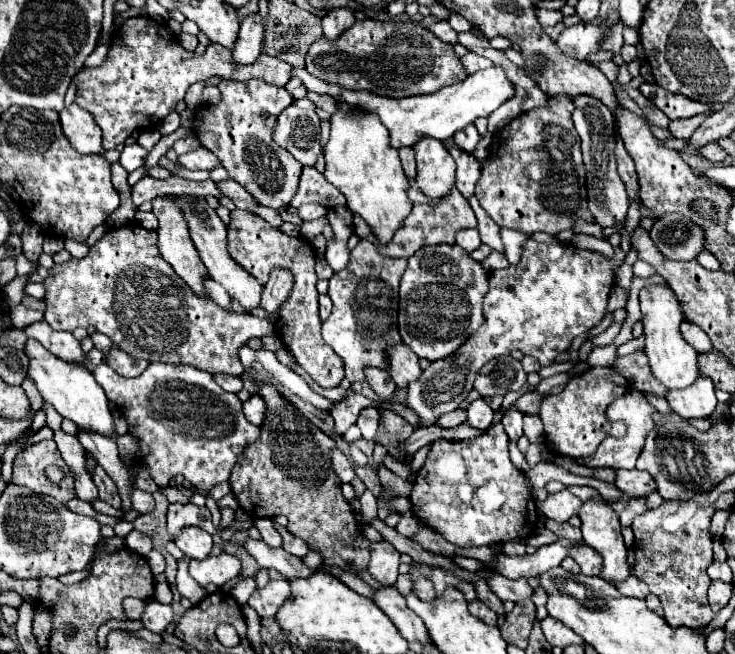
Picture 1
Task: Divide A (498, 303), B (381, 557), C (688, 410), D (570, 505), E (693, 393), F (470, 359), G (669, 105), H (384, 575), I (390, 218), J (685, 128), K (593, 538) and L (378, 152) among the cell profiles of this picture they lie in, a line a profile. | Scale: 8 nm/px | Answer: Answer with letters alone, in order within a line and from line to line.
A F
B H
C E
D
G
I L
J
K

